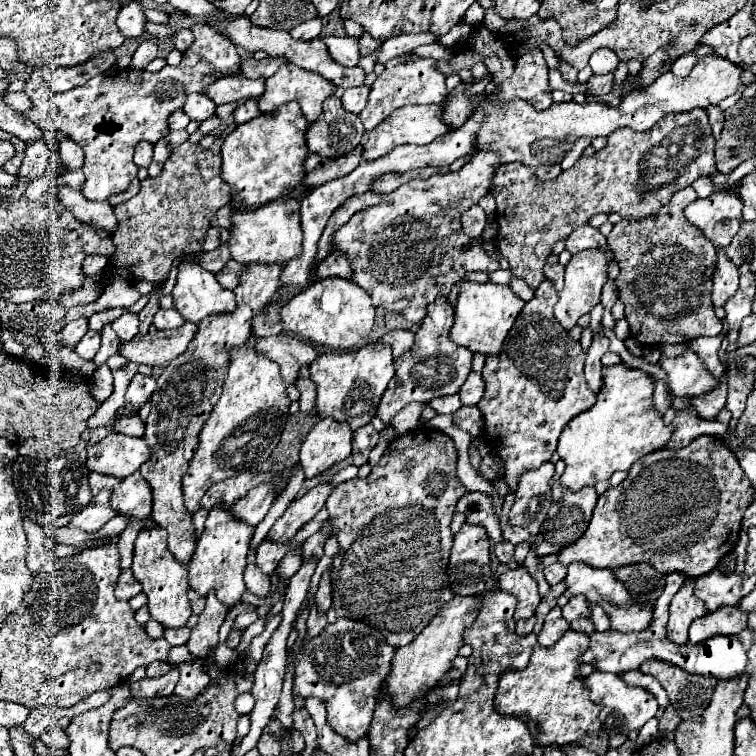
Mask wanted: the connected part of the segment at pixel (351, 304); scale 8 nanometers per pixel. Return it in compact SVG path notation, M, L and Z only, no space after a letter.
M325 278L309 284L303 292L285 302L279 314L283 332L293 332L313 344L323 344L333 350L347 350L363 344L375 322L375 308L369 294L345 278Z

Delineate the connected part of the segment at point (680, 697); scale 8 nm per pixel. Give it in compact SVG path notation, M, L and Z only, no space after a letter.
M645 660L639 670L659 680L659 684L667 690L673 708L683 720L701 716L701 712L709 706L717 684L717 680L711 676L687 674L681 672L681 668L673 668L673 664L665 664L661 660Z

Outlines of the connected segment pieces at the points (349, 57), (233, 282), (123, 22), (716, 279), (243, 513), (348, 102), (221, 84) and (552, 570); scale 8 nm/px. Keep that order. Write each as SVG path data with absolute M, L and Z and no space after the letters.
M325 36L323 42L325 42L333 62L337 62L341 66L357 66L357 60L359 60L357 38L351 38L351 36L343 36L343 38Z
M231 258L231 260L225 264L225 268L219 270L215 276L217 276L217 280L219 280L219 284L221 284L223 288L235 288L235 286L239 284L239 278L241 278L243 270L245 270L245 266L239 264L239 262L235 262L235 260Z
M131 2L129 6L121 6L121 12L117 16L117 26L125 38L139 38L145 32L147 18L137 2Z
M717 248L717 264L713 268L713 304L723 306L723 302L737 290L739 272L737 266L727 258L725 250Z
M263 484L263 486L253 488L243 500L239 500L233 508L229 508L229 512L237 520L255 526L255 524L259 524L265 518L267 510L273 504L273 498L275 498L273 488L269 488L269 484Z
M355 86L355 88L347 88L341 96L341 102L343 102L343 108L347 112L353 112L353 114L359 114L365 104L367 104L367 96L369 96L371 88L369 86Z
M225 76L221 80L215 80L215 84L209 84L205 88L205 94L213 98L215 104L227 104L235 100L245 98L259 98L265 92L265 78L245 78L245 76Z
M555 562L555 564L551 564L551 566L545 566L545 568L543 568L543 574L545 574L545 580L547 580L551 586L555 586L555 584L559 584L559 582L565 578L567 568L565 568L563 564Z

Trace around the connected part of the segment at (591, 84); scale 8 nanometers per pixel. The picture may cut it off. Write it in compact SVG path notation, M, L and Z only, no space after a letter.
M613 74L611 76L591 76L587 80L587 96L605 96L611 90Z

